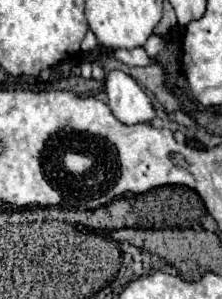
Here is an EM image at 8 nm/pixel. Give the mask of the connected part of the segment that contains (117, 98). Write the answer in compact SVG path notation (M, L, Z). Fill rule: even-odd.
M108 71L104 77L104 91L112 113L126 125L148 123L154 117L154 107L144 89L124 71Z

